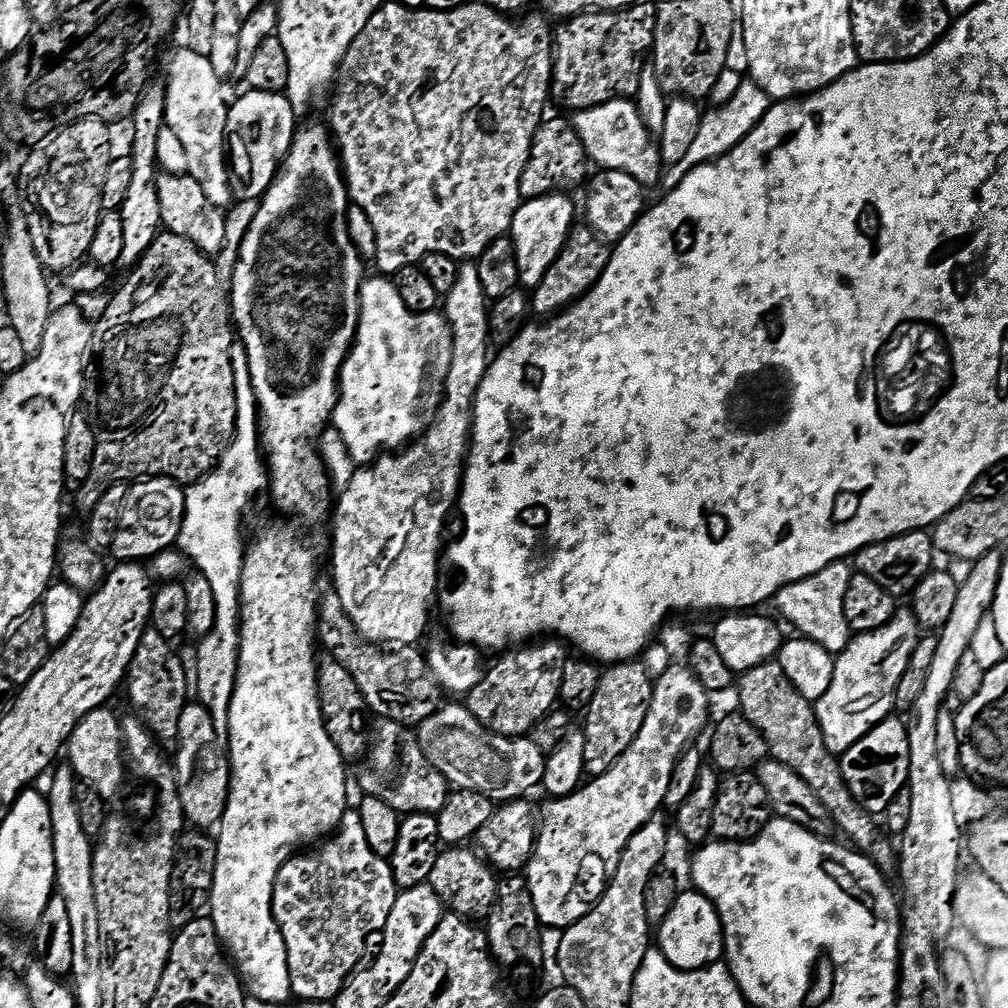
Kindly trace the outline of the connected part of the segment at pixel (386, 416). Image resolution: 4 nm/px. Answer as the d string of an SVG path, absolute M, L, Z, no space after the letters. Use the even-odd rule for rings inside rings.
M388 278L380 279L384 280L365 279L364 285L360 288L360 325L356 331L356 338L352 342L352 348L348 351L348 356L344 360L344 365L340 371L340 397L335 410L332 411L331 423L334 428L336 424L337 430L340 431L340 440L344 443L349 458L353 460L353 465L356 466L367 466L373 463L377 456L387 453L389 450L403 449L411 444L413 440L423 436L426 429L434 422L440 404L444 401L444 387L452 365L452 327L448 325L447 316L439 311L412 312L406 306L406 302L402 302L402 297L398 295L395 283Z

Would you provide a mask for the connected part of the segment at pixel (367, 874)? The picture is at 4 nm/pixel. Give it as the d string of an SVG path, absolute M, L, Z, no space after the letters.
M359 811L345 812L334 835L312 851L293 856L284 863L282 870L278 870L278 878L274 882L272 913L286 942L293 997L332 1002L353 972L361 967L368 939L375 932L375 936L383 933L398 889L391 867L386 866L385 857L374 854L374 850L370 850L370 842L366 842L366 830L362 827Z

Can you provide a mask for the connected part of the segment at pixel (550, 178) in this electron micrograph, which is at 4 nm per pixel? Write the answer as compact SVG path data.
M545 119L536 131L532 140L530 158L526 162L526 170L522 170L520 194L524 200L533 200L553 194L564 194L568 188L576 188L589 179L590 159L584 145L580 143L580 136L576 132L573 121Z

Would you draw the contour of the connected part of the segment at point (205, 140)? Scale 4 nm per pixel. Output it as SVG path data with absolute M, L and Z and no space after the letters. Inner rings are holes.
M181 47L181 52L172 56L168 64L168 97L164 100L163 119L166 127L178 134L182 146L186 146L188 172L206 190L206 198L221 210L234 200L234 181L230 175L228 155L228 110L229 101L224 101L222 78L214 74L208 57Z

